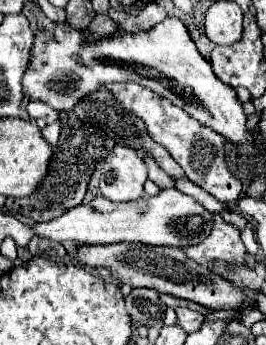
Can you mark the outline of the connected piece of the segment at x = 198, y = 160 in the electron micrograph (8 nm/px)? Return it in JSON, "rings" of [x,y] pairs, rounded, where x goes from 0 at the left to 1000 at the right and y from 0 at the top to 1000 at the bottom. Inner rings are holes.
{"rings":[[[425,243],[410,249],[410,261],[455,296],[455,307],[500,319],[553,359],[560,394],[643,441],[643,452],[695,493],[718,528],[733,528],[741,539],[801,562],[823,586],[876,586],[898,574],[914,539],[906,539],[906,522],[883,516],[883,504],[846,475],[846,429],[838,429],[846,400],[831,388],[756,365],[733,342],[703,336],[680,313],[650,307],[643,296],[620,296],[613,284],[583,278],[568,261],[523,243]]]}

